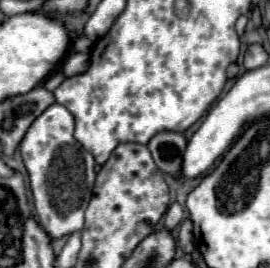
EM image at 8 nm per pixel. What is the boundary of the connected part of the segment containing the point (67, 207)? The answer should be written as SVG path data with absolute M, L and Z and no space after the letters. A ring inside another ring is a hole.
M59 103L47 107L29 127L19 151L29 173L35 215L47 237L53 241L81 231L83 215L95 183L95 161L93 155L87 153L87 149L83 149L83 145L79 145L79 141L73 137L71 113Z

